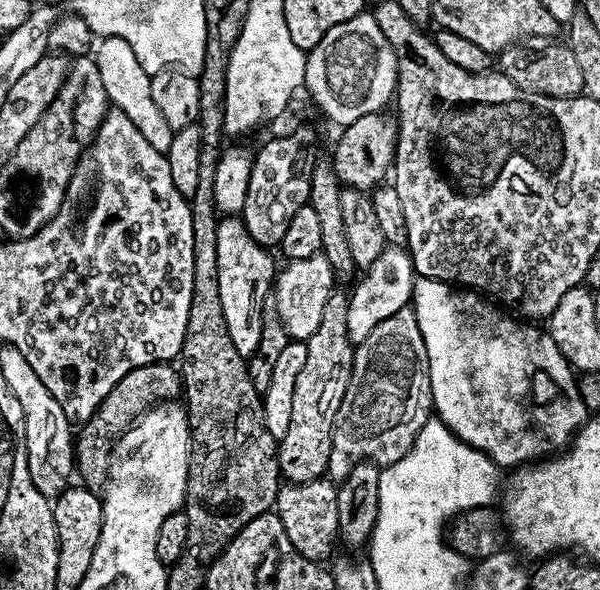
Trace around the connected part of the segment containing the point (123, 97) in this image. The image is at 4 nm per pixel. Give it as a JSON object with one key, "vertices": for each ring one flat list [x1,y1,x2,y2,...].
{"vertices":[[104,38,97,43,92,54,96,68,100,68,100,80,104,80,104,92,111,107,117,108,140,128,140,136,152,144,152,148,165,151,172,144,175,130,170,127,168,120,160,116,160,108,152,100,150,74,140,68,140,60,136,60,136,52,124,40,119,38]]}

